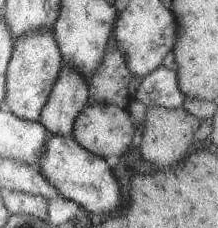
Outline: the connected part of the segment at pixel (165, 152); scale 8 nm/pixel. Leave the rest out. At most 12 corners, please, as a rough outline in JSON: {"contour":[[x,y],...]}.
{"contour":[[148,106],[138,148],[160,169],[182,161],[202,121]]}

